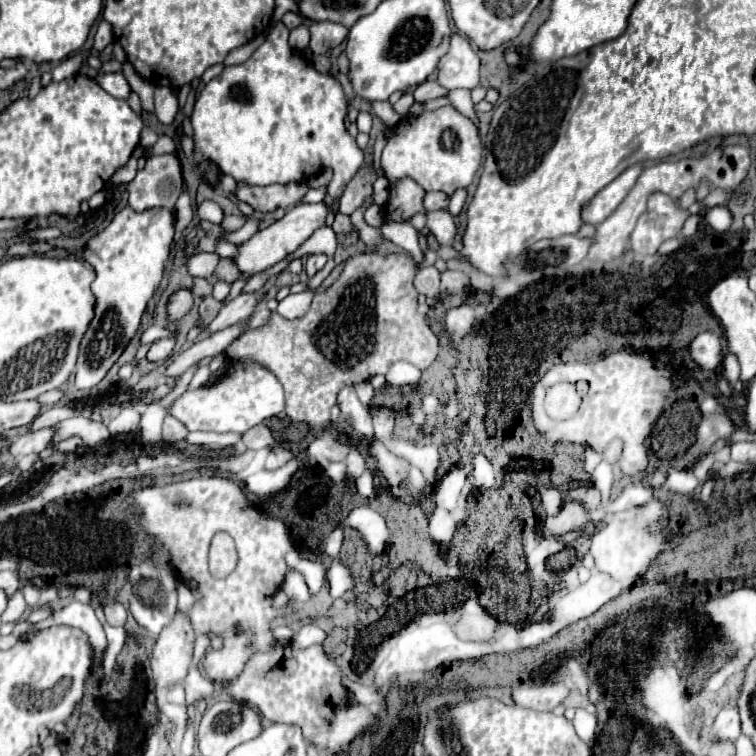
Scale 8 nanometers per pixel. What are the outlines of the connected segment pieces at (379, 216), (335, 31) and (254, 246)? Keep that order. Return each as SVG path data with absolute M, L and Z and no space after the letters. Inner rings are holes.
M373 203L364 214L364 220L373 227L381 227L384 223L384 216L382 208L377 204Z
M313 22L309 30L311 30L313 54L325 54L333 46L339 46L349 34L349 30L343 24L335 24L335 22Z
M325 202L319 204L297 204L293 208L289 208L285 212L285 216L277 222L273 222L271 226L267 226L265 230L259 230L249 242L239 246L239 256L235 258L237 266L241 268L243 274L251 276L255 272L263 272L267 268L271 268L273 264L285 260L289 254L293 254L317 228L321 228L325 224L325 218L329 214L329 206Z

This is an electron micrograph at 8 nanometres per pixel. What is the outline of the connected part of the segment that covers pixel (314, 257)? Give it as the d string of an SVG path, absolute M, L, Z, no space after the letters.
M311 254L309 260L307 260L307 264L305 264L307 276L309 276L309 278L315 276L315 274L325 266L325 262L327 262L327 256L325 256L325 254Z

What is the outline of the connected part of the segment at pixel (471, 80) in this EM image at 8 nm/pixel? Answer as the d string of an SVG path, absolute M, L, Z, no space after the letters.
M451 34L447 54L439 60L439 84L447 90L453 88L475 88L479 86L481 60L471 48L469 40L459 34Z

